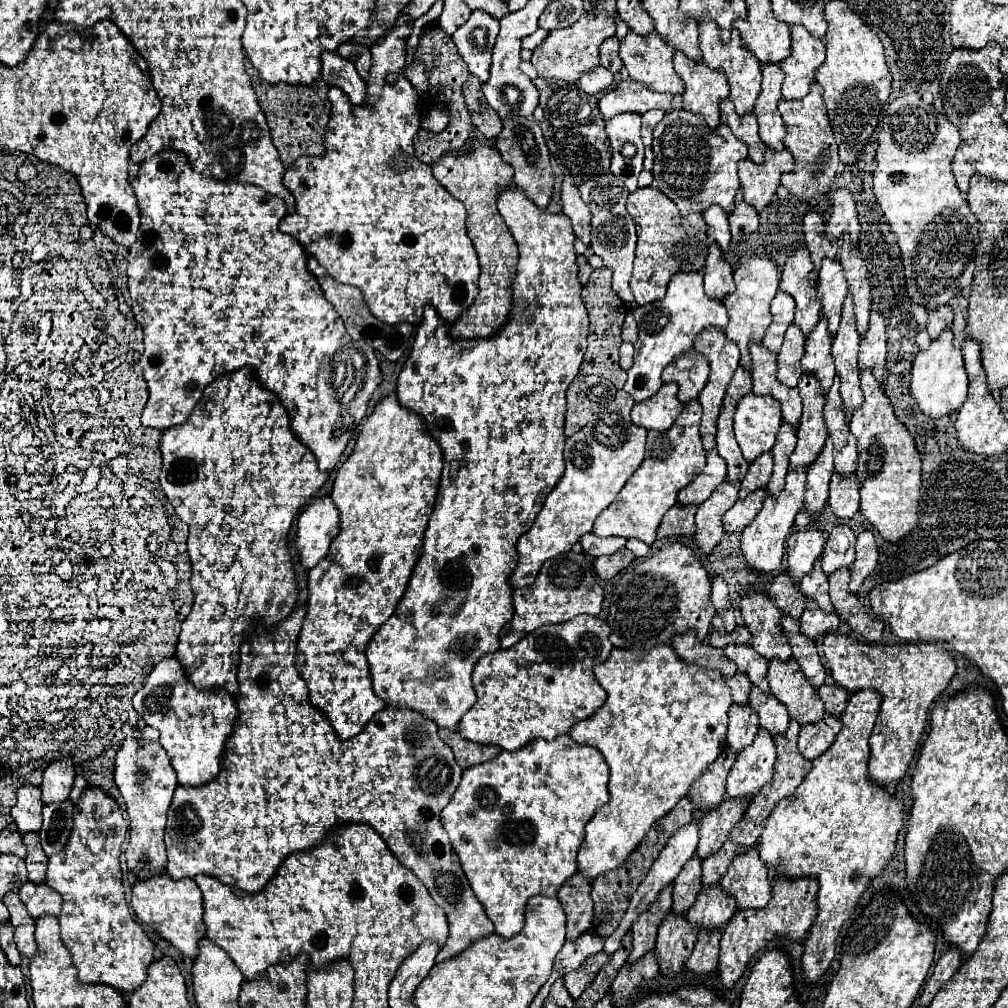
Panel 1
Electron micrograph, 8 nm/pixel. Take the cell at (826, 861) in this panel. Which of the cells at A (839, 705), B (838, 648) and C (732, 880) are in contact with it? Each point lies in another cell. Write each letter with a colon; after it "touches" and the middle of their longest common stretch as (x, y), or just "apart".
A: touches (845, 707)
B: touches (870, 734)
C: touches (763, 863)

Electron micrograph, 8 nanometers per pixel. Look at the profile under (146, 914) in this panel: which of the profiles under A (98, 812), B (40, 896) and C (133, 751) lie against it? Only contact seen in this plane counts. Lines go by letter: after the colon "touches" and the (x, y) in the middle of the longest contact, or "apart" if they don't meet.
A: touches (135, 917)
B: apart
C: touches (151, 877)

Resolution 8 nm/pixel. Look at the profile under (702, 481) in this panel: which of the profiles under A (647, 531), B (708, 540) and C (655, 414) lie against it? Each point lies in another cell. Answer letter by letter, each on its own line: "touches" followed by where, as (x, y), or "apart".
A: touches (693, 479)
B: touches (711, 493)
C: apart

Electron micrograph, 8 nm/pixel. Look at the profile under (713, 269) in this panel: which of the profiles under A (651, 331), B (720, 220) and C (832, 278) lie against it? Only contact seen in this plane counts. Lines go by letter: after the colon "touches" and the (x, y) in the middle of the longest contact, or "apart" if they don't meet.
A: touches (705, 291)
B: touches (718, 247)
C: apart

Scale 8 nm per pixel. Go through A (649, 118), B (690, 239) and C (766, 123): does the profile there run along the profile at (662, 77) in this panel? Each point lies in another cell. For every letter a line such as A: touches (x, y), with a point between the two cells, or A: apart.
A: apart
B: apart
C: apart

